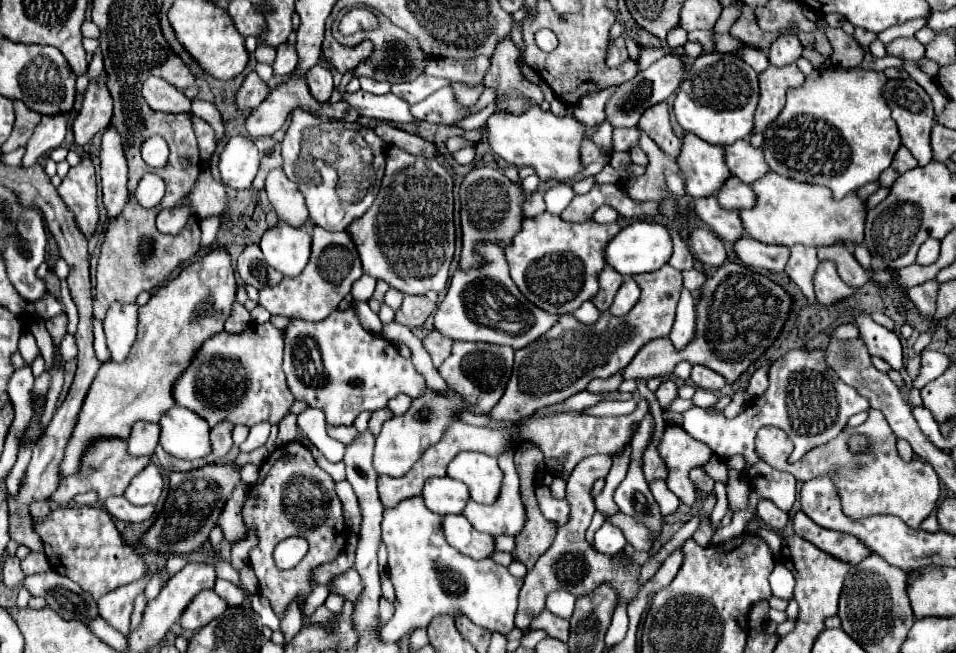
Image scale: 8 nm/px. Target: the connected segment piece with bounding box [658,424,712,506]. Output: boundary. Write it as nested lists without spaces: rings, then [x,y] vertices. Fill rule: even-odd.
[[[666,424],[658,444],[658,454],[668,470],[668,478],[666,478],[668,488],[686,506],[692,506],[696,502],[696,488],[690,482],[688,472],[698,464],[708,462],[712,450],[704,442],[690,436],[682,426]]]

